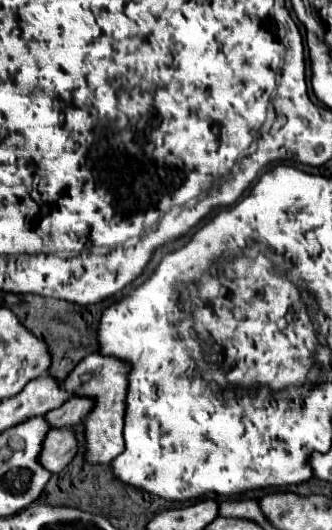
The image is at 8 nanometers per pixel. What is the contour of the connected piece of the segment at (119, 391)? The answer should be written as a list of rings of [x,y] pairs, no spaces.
[[[95,352],[85,360],[81,360],[65,380],[65,388],[69,390],[77,388],[77,394],[95,398],[97,402],[93,412],[85,418],[85,436],[87,436],[85,458],[93,464],[111,462],[115,456],[119,456],[123,448],[123,416],[125,416],[125,400],[129,388],[129,372],[131,366],[125,360]]]

